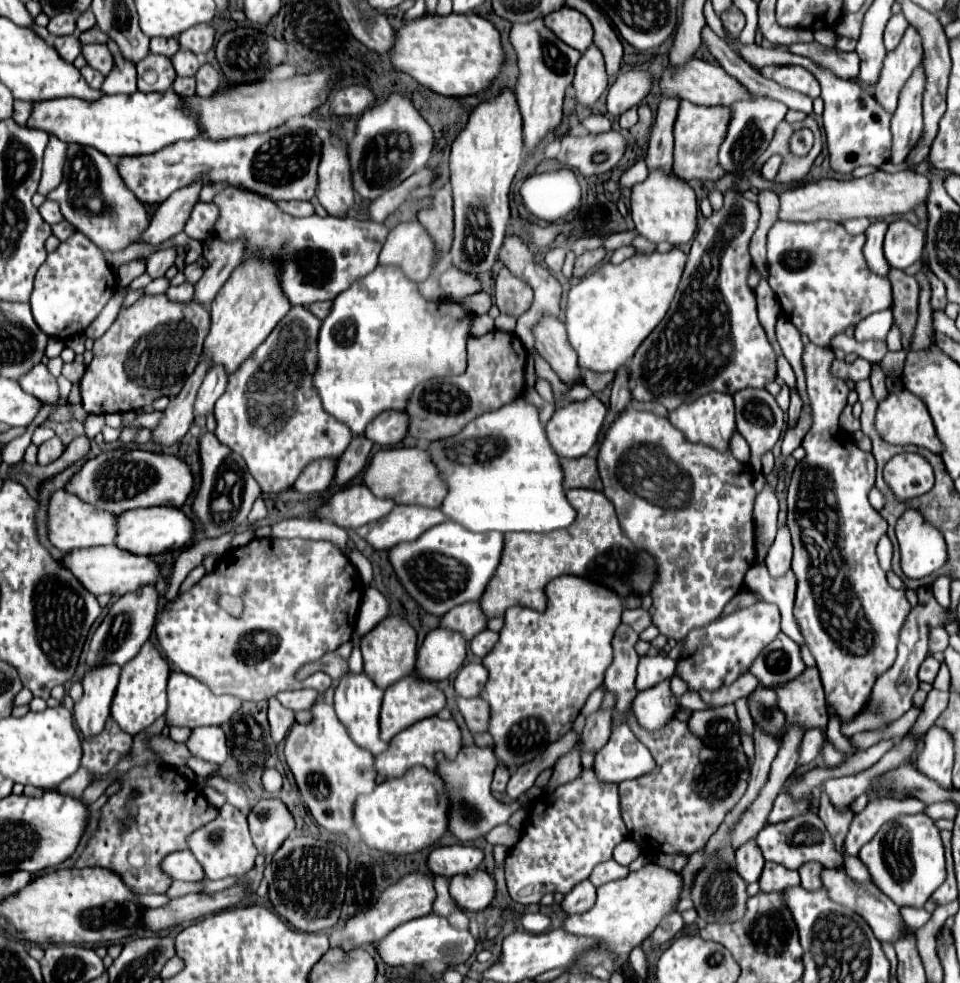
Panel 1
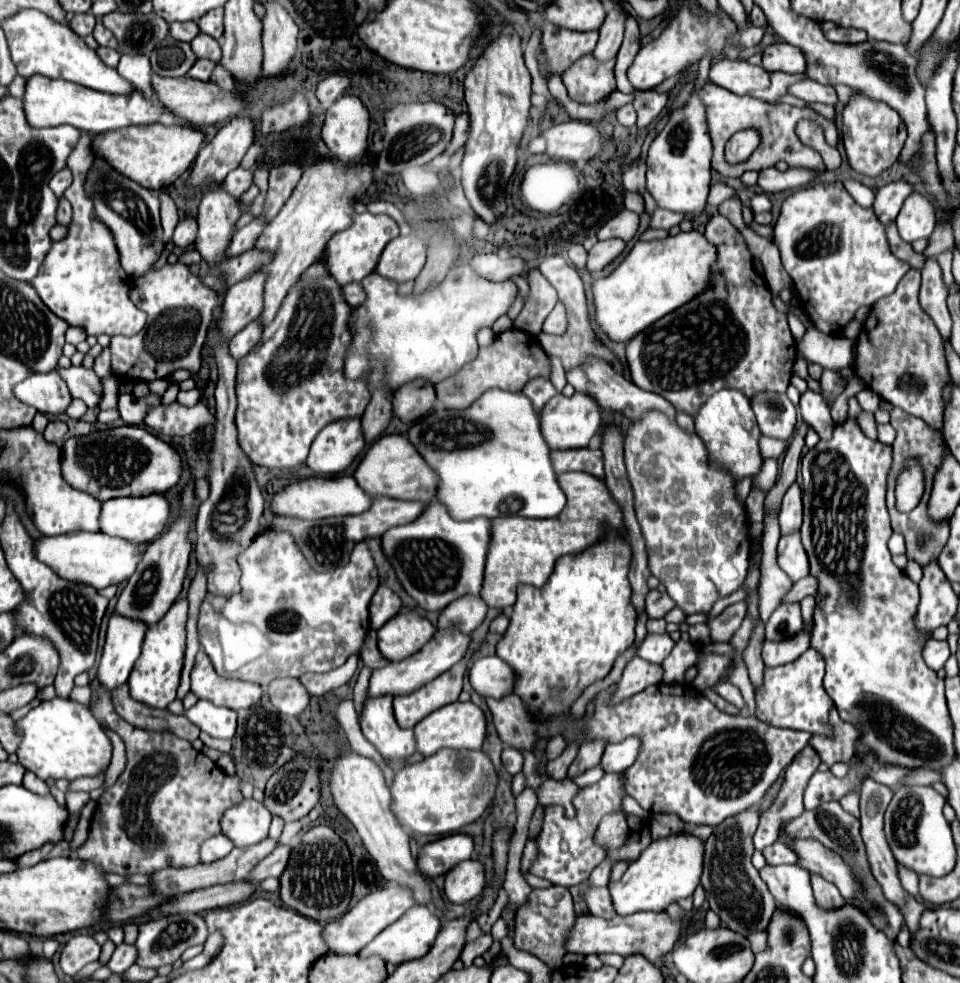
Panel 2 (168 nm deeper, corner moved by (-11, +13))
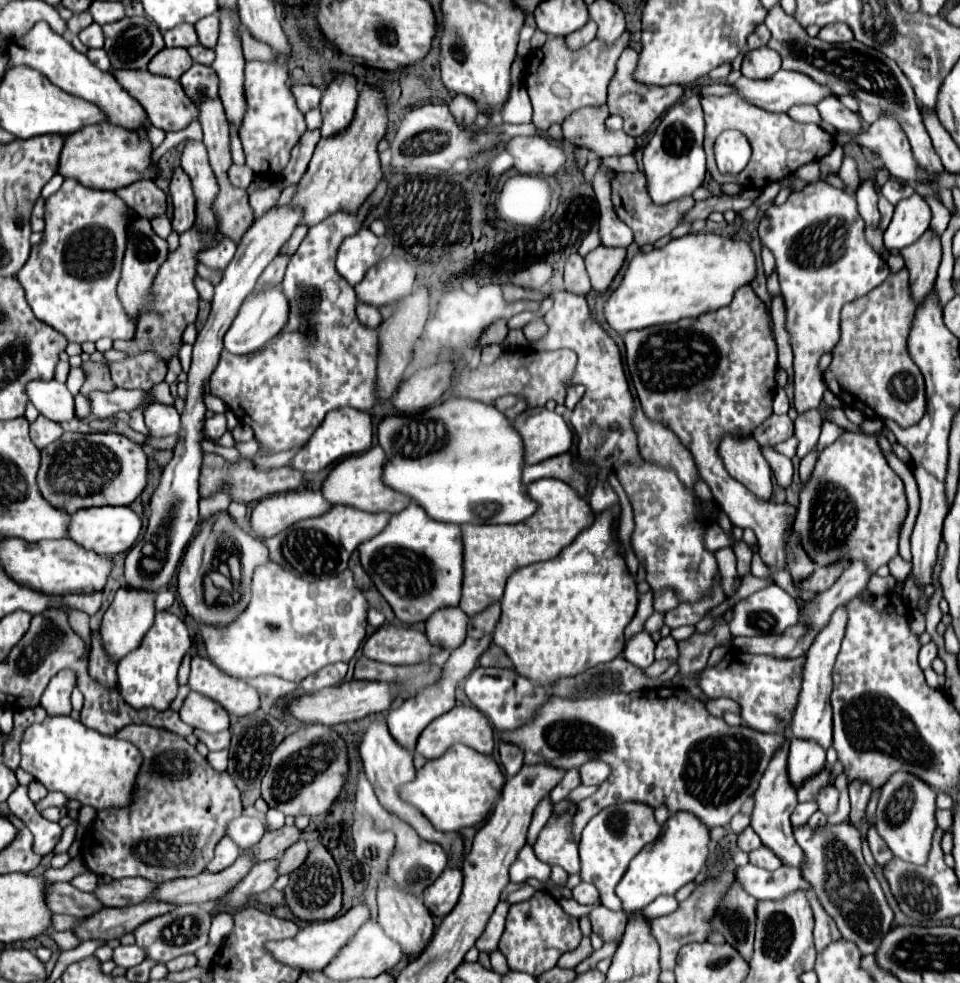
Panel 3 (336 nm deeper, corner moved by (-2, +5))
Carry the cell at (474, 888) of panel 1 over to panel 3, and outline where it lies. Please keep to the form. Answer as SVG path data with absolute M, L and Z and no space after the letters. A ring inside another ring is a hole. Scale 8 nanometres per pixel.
M446 868L440 878L424 890L424 904L434 916L446 916L456 906L464 884L464 874L458 868Z

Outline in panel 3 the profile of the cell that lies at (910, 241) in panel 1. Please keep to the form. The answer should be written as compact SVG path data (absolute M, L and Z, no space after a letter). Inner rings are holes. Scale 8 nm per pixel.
M912 194L896 204L892 222L884 232L888 250L902 250L914 244L930 226L930 206L920 194Z

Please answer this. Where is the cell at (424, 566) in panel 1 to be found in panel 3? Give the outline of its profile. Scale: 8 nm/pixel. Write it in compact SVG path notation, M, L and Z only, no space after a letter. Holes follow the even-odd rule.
M410 504L392 516L388 528L360 544L360 562L380 594L388 600L398 620L424 622L432 612L458 606L464 578L464 542L460 524L432 520L422 506Z

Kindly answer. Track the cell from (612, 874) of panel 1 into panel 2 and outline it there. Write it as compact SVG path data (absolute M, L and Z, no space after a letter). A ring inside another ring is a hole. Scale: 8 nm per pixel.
M605 858L593 872L591 872L591 876L589 876L589 884L593 884L593 886L607 886L607 882L609 882L609 874L611 874L611 866L613 866L613 862L609 860L609 858Z

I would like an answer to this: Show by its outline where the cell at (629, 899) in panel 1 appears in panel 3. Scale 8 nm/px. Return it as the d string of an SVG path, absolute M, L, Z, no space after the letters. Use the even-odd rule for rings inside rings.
M678 812L676 816L670 816L664 824L664 832L660 838L652 844L648 844L636 860L630 862L626 876L616 886L616 896L622 900L622 910L626 914L638 912L644 906L648 906L654 898L662 894L676 894L684 884L692 882L702 866L708 862L708 828L696 820L696 816L688 816L688 812Z

